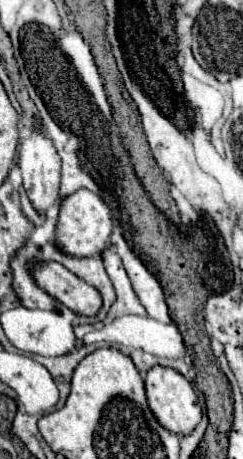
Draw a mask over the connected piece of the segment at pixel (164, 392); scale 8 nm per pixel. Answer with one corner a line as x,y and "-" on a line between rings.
161,365
151,367
145,375
145,391
147,391
147,401
149,401
151,411
155,413
157,421
165,429
169,429
177,435
183,435
183,433
189,433
195,429
195,425
201,419
201,405
199,405
199,399
193,391
191,383
179,371
171,369
171,367
161,367

